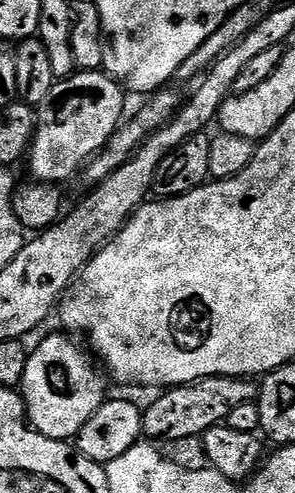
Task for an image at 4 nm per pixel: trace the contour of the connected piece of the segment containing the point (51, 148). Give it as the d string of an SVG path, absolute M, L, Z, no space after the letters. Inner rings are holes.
M80 70L66 80L57 80L50 94L46 94L44 101L38 105L38 123L26 153L26 165L33 172L31 175L46 184L63 185L64 180L75 174L76 167L78 172L89 157L99 153L116 135L125 119L124 96L126 97L125 89L103 70Z

